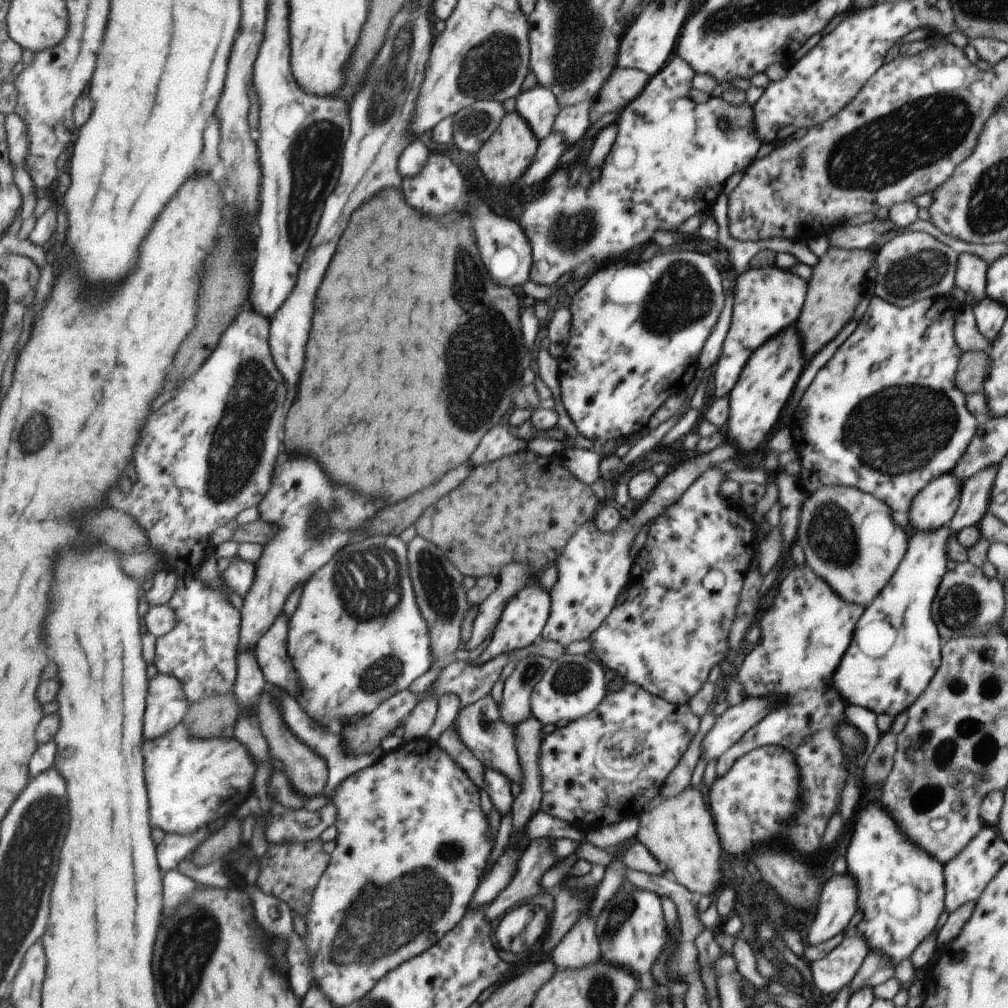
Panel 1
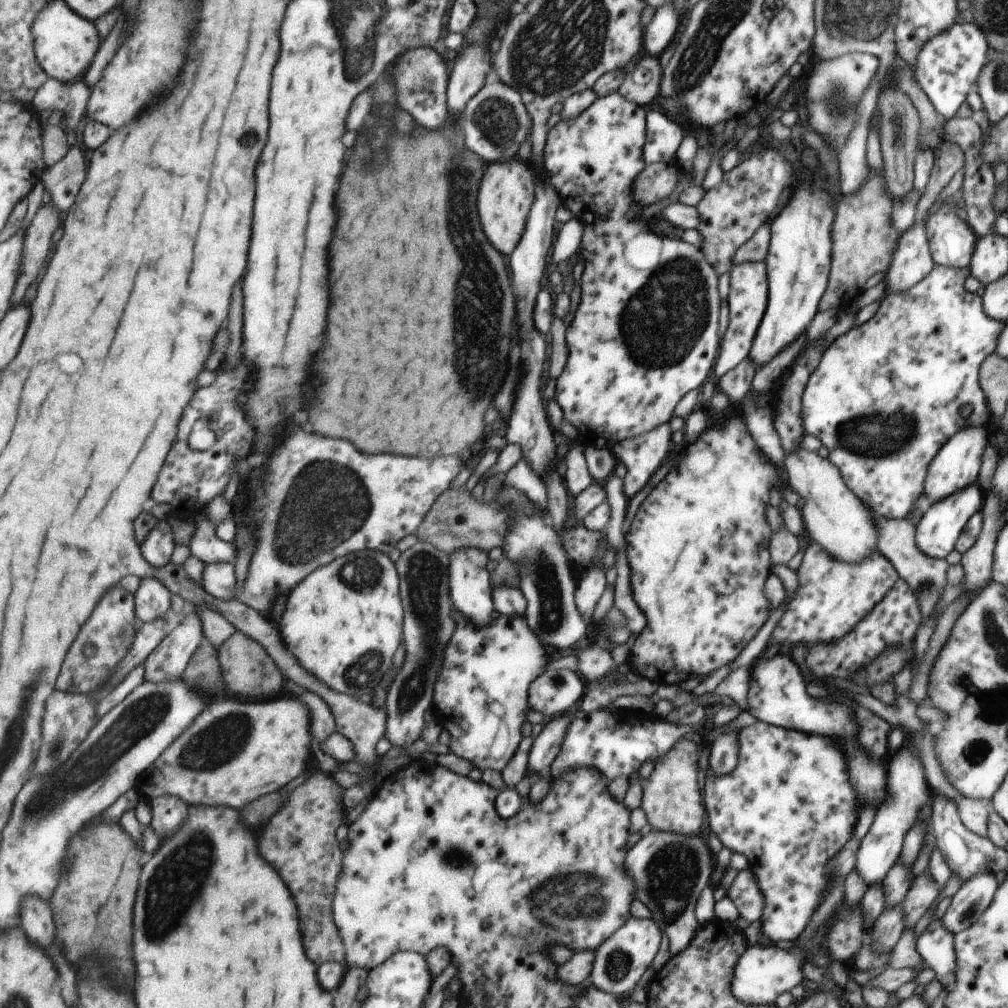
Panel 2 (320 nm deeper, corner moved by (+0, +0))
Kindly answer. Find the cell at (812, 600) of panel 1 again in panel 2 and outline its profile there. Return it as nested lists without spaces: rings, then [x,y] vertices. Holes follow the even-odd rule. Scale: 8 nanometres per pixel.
[[[809,542],[797,570],[798,588],[787,611],[773,630],[768,645],[783,642],[783,653],[793,642],[833,642],[849,634],[898,580],[890,561],[877,550],[858,563],[843,562],[828,555],[816,542]]]

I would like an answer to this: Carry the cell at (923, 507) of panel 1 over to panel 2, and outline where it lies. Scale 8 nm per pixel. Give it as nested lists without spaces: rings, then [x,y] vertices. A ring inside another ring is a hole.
[[[981,426],[963,427],[955,432],[949,440],[943,444],[941,452],[933,458],[929,470],[926,472],[925,489],[923,496],[931,498],[933,502],[940,501],[953,495],[955,491],[961,491],[970,486],[977,478],[979,472],[979,462],[982,461],[981,454],[986,450],[987,440],[983,438],[983,428]]]

